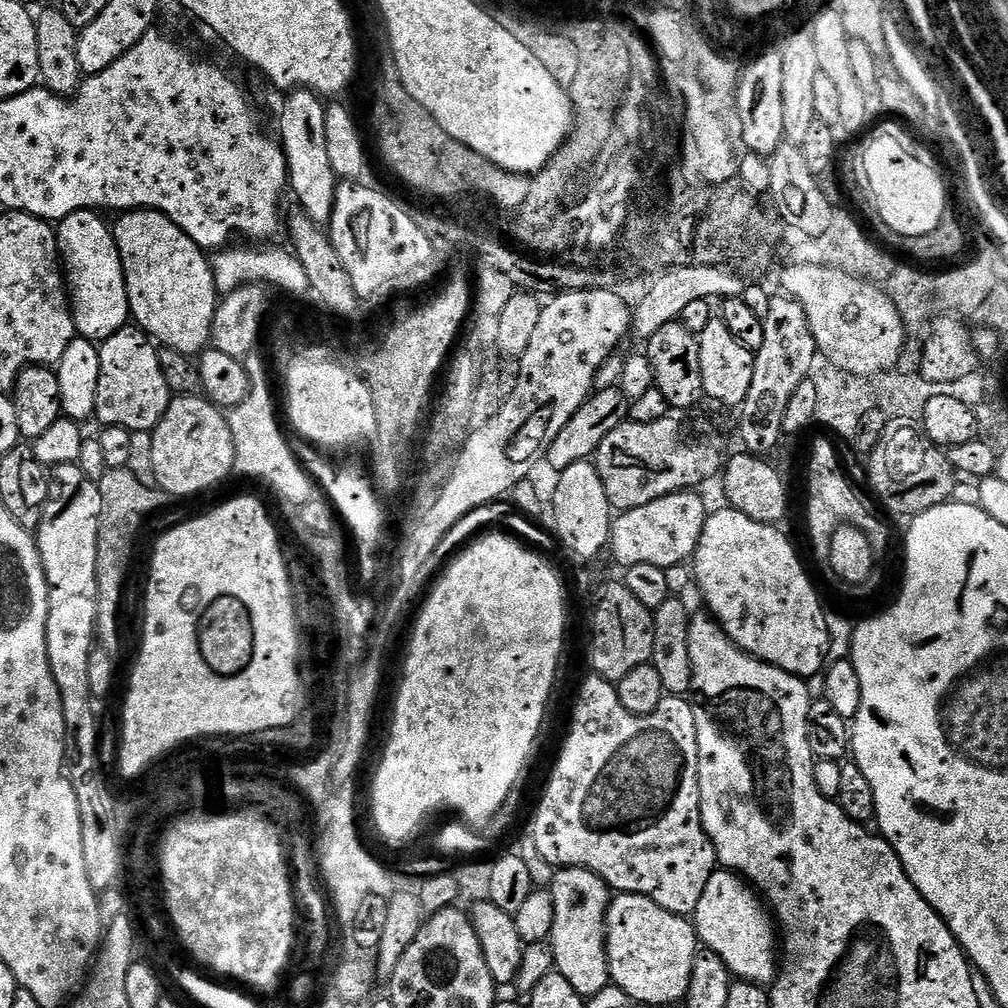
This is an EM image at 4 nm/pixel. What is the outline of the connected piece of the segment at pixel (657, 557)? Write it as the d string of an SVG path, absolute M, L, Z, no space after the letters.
M685 490L671 492L668 496L646 506L638 506L629 512L621 512L612 521L610 553L620 566L658 566L668 568L691 561L700 545L704 523L710 515L710 508L704 505L699 491Z

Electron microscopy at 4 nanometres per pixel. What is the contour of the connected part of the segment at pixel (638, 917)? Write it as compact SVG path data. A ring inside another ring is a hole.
M621 892L613 895L608 905L606 947L611 983L637 1005L676 1004L687 997L698 951L691 919L675 916L645 896Z

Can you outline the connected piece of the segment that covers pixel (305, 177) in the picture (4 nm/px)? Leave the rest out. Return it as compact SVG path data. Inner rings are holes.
M292 90L287 93L280 108L280 146L288 163L288 186L296 195L299 211L306 213L316 224L331 225L338 177L330 164L326 146L326 104L317 93Z

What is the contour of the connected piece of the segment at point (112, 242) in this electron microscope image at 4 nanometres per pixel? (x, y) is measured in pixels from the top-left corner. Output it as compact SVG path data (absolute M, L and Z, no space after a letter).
M83 208L59 221L56 245L60 248L62 271L72 306L77 333L83 339L102 342L129 323L128 291L118 254L116 238L110 224L99 211Z

